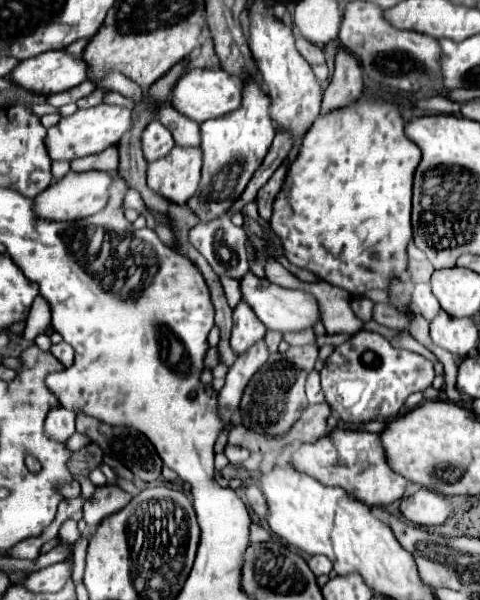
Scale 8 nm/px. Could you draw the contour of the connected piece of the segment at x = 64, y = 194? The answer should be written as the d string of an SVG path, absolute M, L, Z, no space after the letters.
M86 171L86 173L68 173L64 175L62 181L56 181L42 193L42 197L34 199L34 209L38 217L48 217L52 221L76 221L84 219L90 215L100 213L110 197L110 185L112 185L112 175L104 171Z

